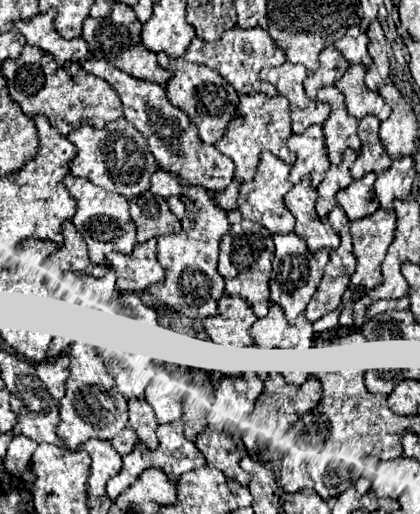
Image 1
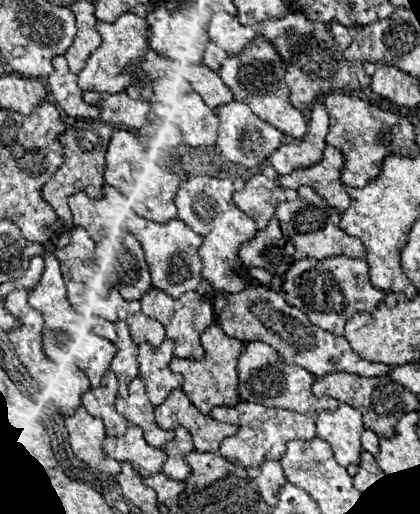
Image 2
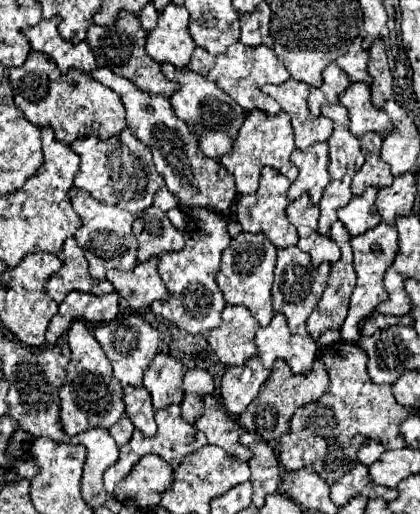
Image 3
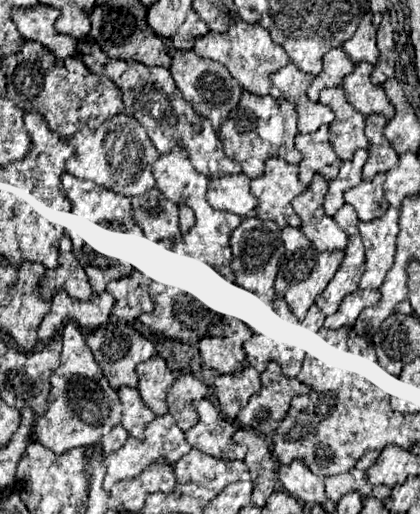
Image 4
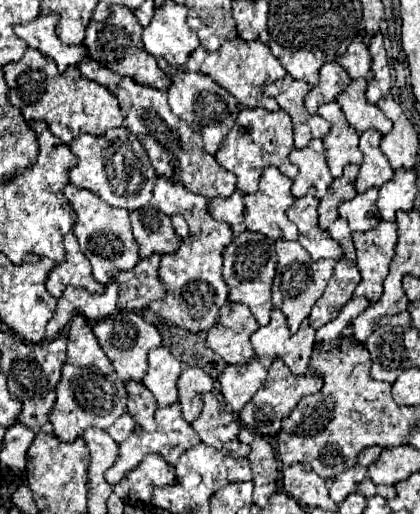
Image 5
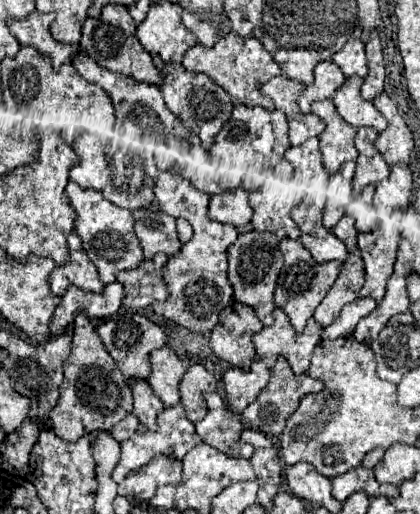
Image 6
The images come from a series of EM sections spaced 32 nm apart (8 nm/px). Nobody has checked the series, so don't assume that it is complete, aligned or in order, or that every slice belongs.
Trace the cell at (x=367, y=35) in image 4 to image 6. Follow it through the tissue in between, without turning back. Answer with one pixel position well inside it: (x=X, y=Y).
(x=352, y=60)

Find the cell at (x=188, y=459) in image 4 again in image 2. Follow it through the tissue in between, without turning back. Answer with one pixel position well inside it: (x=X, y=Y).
(x=123, y=42)

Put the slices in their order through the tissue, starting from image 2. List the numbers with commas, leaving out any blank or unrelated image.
2, 3, 1, 5, 6, 4

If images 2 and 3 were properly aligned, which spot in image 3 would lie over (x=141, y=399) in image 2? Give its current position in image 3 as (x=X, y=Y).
(x=337, y=157)

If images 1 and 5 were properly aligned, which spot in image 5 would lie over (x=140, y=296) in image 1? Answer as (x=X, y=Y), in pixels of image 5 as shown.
(x=142, y=314)

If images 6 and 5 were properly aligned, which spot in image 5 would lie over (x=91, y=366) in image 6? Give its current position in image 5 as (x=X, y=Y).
(x=87, y=365)

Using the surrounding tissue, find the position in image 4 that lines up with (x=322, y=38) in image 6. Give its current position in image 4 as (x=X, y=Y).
(x=332, y=27)

